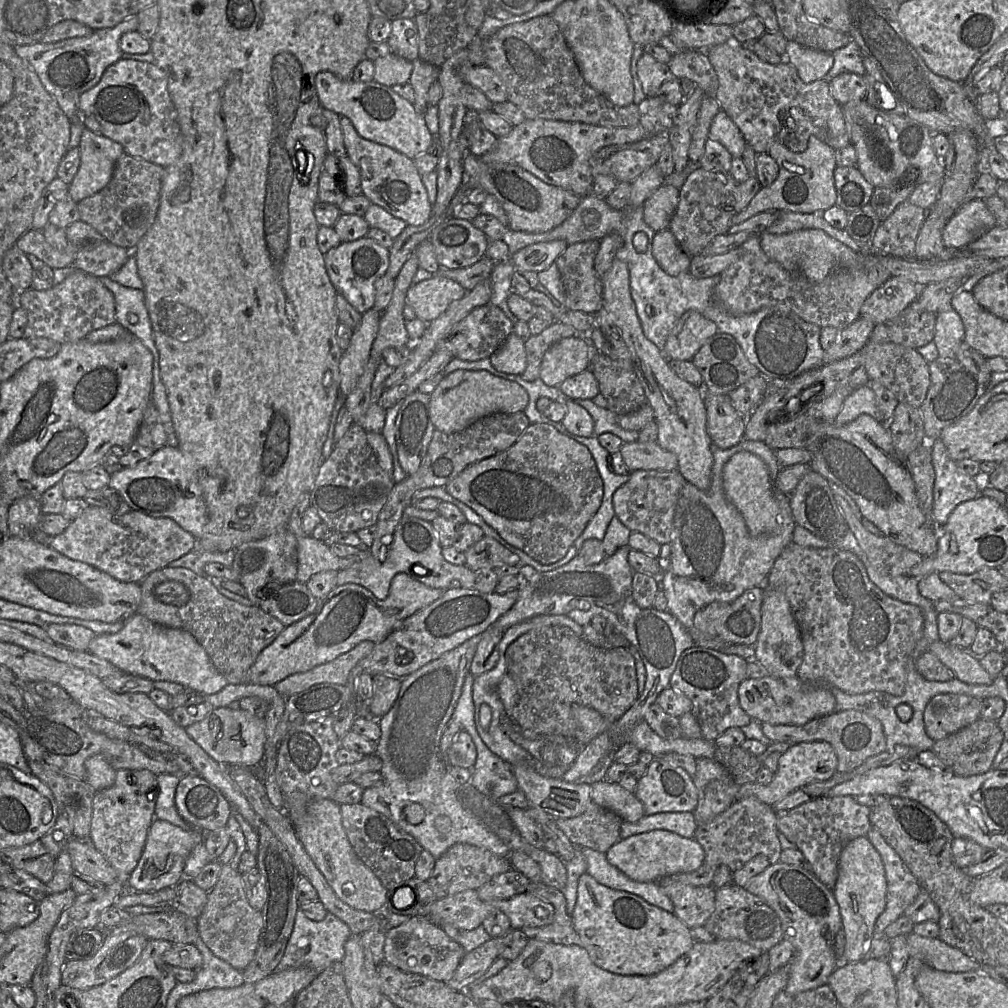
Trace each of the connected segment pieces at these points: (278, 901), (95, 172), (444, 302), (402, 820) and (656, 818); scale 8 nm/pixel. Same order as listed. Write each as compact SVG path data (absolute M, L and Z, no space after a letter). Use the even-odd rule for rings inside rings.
M264 822L256 829L259 838L256 868L264 887L265 903L260 911L263 918L262 931L256 954L250 964L242 970L244 984L256 983L273 974L284 956L293 932L295 917L299 910L297 883L301 875L296 869L284 845Z
M87 128L82 132L78 148L80 166L68 185L68 196L77 203L109 183L118 158L125 152L120 143Z
M435 274L408 289L406 304L413 308L417 318L431 322L440 317L453 301L463 298L466 292L454 280Z
M476 635L460 646L425 664L402 678L398 697L392 708L377 719L381 736L375 755L381 758L380 773L383 784L365 788L361 804L374 809L413 836L435 859L456 843L466 843L507 857L510 849L464 803L464 785L457 783L448 772L448 764L440 753L440 742L447 723L451 720L469 673L481 635ZM411 803L423 806L425 816L419 824L410 824L403 809ZM438 816L451 820L449 832L442 833L435 822Z
M661 812L644 815L637 822L623 822L620 838L626 839L652 830L668 830L685 838L693 838L696 827L692 812Z

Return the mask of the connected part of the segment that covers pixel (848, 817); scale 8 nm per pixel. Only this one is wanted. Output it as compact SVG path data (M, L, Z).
M821 796L780 813L777 817L777 831L796 845L806 859L807 868L831 890L838 878L842 849L851 840L866 837L871 827L870 807L858 803L852 796Z

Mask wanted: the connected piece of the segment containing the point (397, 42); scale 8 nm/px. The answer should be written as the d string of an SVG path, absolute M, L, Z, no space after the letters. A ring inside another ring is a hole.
M401 18L391 21L391 33L386 42L392 54L411 62L419 59L418 30L414 19Z

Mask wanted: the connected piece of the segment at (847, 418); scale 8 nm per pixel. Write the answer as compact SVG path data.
M869 384L858 387L845 398L834 423L839 426L845 425L861 414L868 414L883 423L882 414L876 405L875 393Z

